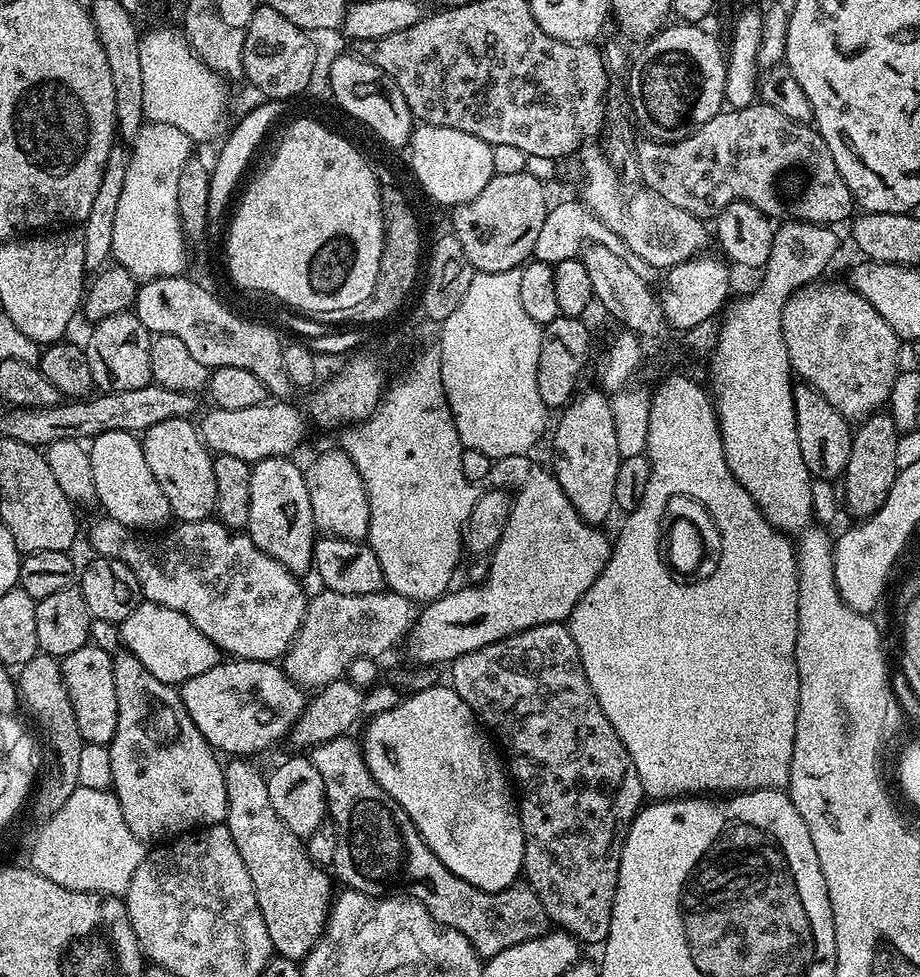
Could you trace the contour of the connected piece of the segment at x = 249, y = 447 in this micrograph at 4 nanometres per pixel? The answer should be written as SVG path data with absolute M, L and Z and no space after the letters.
M265 402L258 406L246 406L246 410L213 407L212 412L199 417L200 437L209 452L216 456L242 458L249 462L275 456L291 457L292 451L304 440L304 416L288 403L292 402Z

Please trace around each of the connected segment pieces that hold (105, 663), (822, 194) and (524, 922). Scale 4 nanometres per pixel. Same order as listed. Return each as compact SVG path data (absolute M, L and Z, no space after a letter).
M83 644L74 654L66 654L60 660L62 678L66 682L66 694L70 694L70 706L74 706L74 718L78 722L78 734L86 744L108 746L114 738L118 723L118 703L114 686L113 655L99 645Z
M763 102L722 110L681 140L641 139L637 156L643 187L701 218L715 218L735 200L750 202L770 218L793 216L805 224L839 226L854 212L850 190L820 133Z
M345 734L330 742L322 742L310 752L312 765L316 767L318 774L322 774L322 786L326 786L328 816L331 823L336 825L337 845L331 867L336 868L334 876L339 883L341 880L351 891L367 896L403 894L407 899L417 900L419 904L426 906L426 910L438 924L453 928L464 935L481 958L493 956L502 950L510 950L510 946L518 946L518 942L533 940L549 931L550 921L546 910L527 883L517 883L501 892L487 892L470 886L470 882L446 870L446 866L442 866L430 846L426 846L406 810L402 810L402 806L398 806L398 802L394 802L394 798L390 798L390 794L382 790L382 786L378 786L366 766L361 745L357 741L355 744L352 738Z

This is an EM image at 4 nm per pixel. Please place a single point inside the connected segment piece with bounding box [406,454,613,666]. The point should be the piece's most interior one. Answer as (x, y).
(548, 556)

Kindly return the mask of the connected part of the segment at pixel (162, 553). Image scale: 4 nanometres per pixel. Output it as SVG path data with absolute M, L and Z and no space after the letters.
M104 514L101 515L101 520L96 520L89 526L88 544L93 548L93 553L96 556L105 556L106 558L114 558L115 560L126 562L126 566L130 566L130 570L134 570L134 578L138 578L140 591L147 603L166 606L170 610L178 610L182 614L186 614L186 618L190 618L192 625L198 630L202 630L202 634L206 634L206 638L210 638L210 642L214 642L214 646L220 649L221 653L238 660L279 661L287 652L288 648L291 647L292 643L295 642L309 602L309 597L307 595L304 596L303 586L296 581L299 580L297 573L286 570L286 566L282 566L282 562L278 562L274 558L270 558L270 554L258 550L258 546L254 546L254 542L248 537L247 531L230 529L215 518L195 520L194 522L180 522L175 526L177 528L173 532L165 531L163 534L160 534L165 534L165 536L160 536L157 540L147 540L144 537L147 535L133 534L125 524L117 520L111 520L107 514Z

